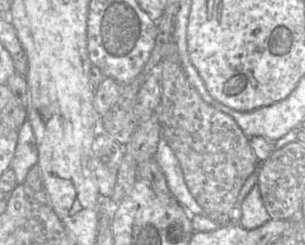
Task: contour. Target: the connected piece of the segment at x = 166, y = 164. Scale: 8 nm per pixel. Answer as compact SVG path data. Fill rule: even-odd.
M161 127L161 137L158 142L157 150L154 155L154 159L158 163L160 169L165 175L168 188L172 195L177 199L179 204L185 209L186 213L193 213L195 215L206 215L202 207L198 205L192 194L190 193L183 176L183 171L181 169L179 160L174 154L171 147L168 145L164 137L162 136L162 127Z

